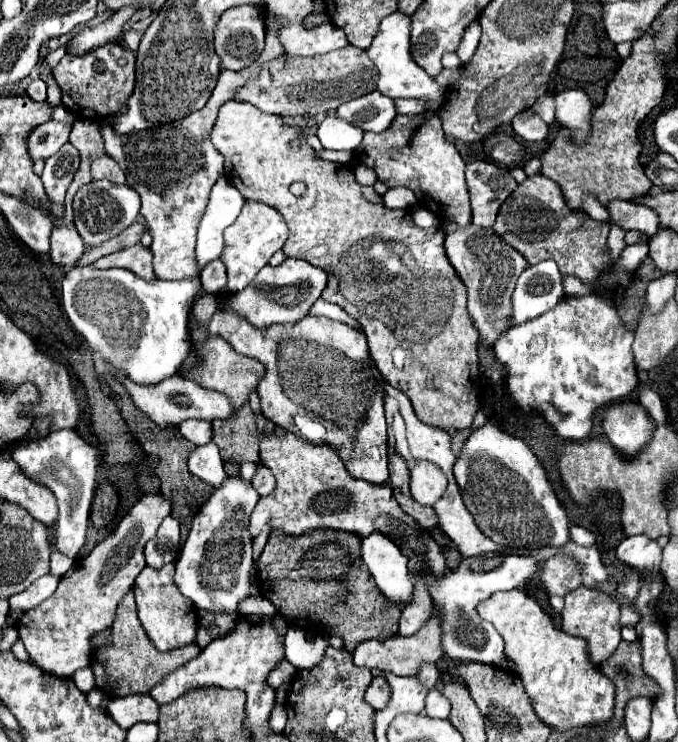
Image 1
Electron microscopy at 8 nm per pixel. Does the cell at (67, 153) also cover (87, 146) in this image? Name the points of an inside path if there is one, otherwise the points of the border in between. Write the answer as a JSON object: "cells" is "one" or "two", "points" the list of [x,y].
{"cells":"two","points":[[62,221],[66,212],[66,192],[69,185],[73,182],[73,177],[80,165],[79,151],[73,147],[71,142],[68,142]]}

